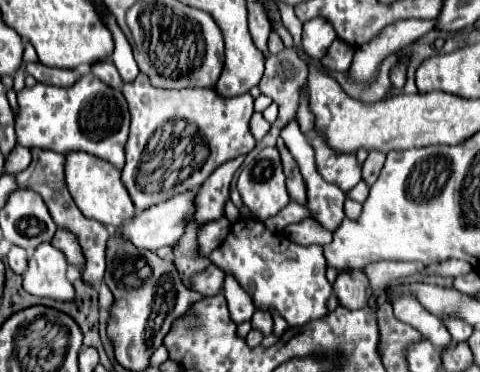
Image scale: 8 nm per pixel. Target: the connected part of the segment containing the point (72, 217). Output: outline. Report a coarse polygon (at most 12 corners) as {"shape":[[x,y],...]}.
{"shape":[[32,148],[32,164],[16,174],[36,190],[54,222],[78,236],[82,282],[106,272],[108,230],[74,204],[66,158]]}

